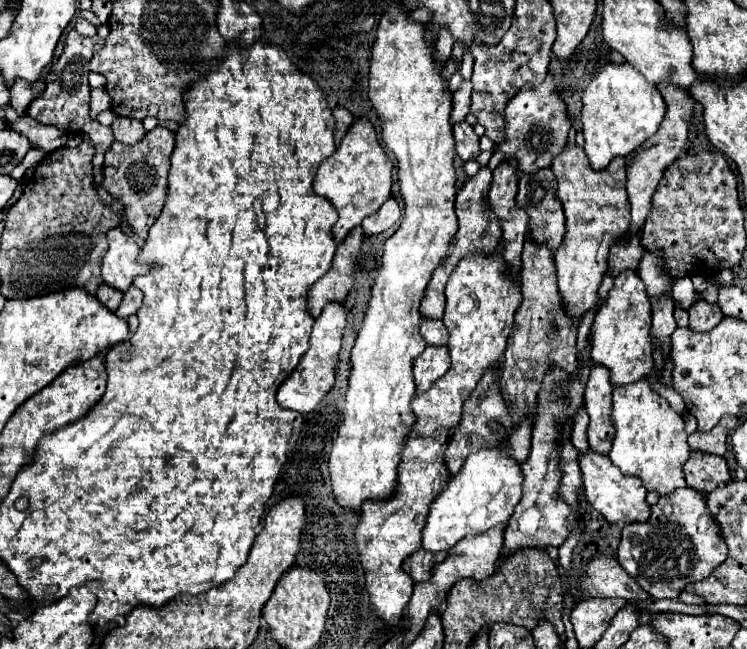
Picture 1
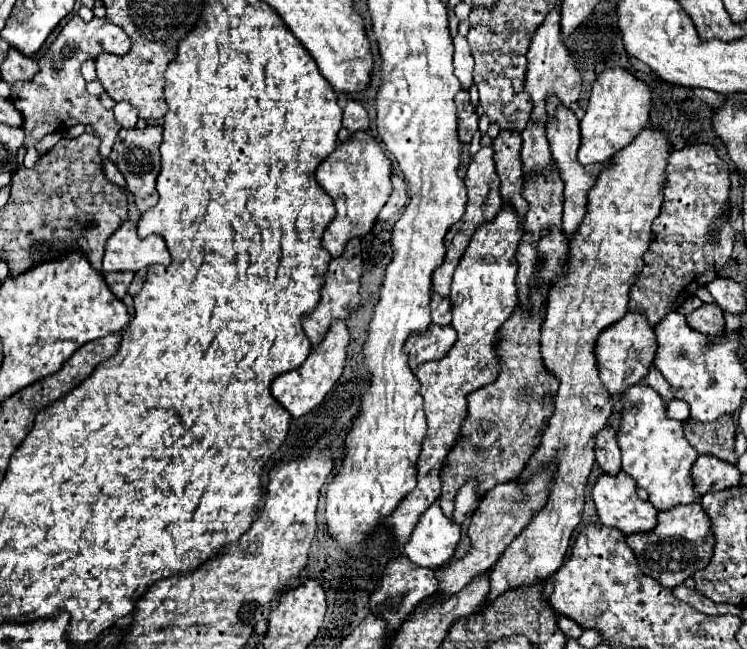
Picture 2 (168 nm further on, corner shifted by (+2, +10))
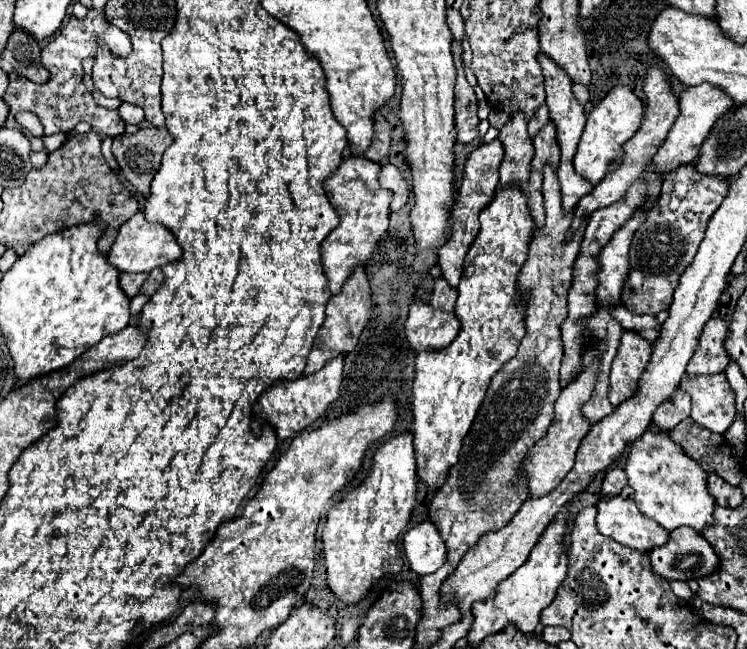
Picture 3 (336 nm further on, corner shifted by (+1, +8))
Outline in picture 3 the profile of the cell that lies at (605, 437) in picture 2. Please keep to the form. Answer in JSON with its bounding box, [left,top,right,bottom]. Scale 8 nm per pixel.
[601,468,627,500]

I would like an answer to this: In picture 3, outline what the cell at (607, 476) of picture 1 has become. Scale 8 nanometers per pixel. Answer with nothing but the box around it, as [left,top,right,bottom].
[597,496,669,552]

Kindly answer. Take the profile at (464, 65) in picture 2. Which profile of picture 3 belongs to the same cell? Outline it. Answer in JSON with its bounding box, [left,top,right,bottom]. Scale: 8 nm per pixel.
[447,8,463,40]

